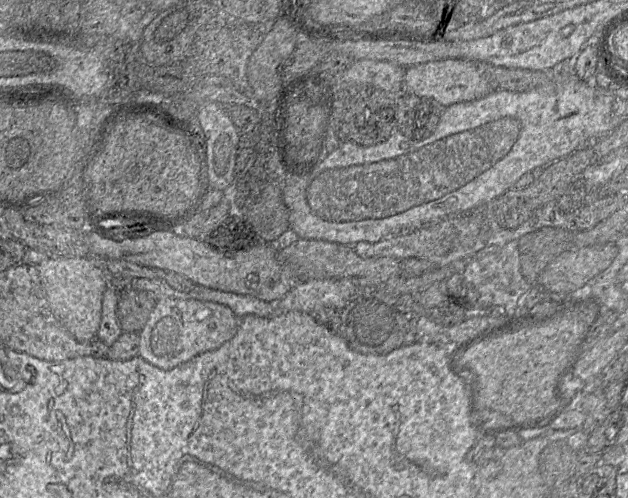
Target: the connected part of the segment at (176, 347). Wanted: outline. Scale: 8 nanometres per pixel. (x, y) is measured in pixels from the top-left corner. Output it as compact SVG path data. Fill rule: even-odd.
M158 296L154 309L143 329L139 332L140 354L158 367L170 370L203 352L219 348L233 338L237 332L240 319L228 306L216 302Z

